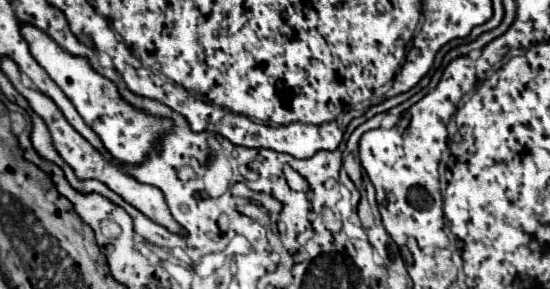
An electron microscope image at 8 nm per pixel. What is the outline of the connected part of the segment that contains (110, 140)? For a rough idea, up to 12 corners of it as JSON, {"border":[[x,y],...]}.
{"border":[[23,24],[31,54],[119,160],[139,164],[171,120],[121,100],[85,58]]}

